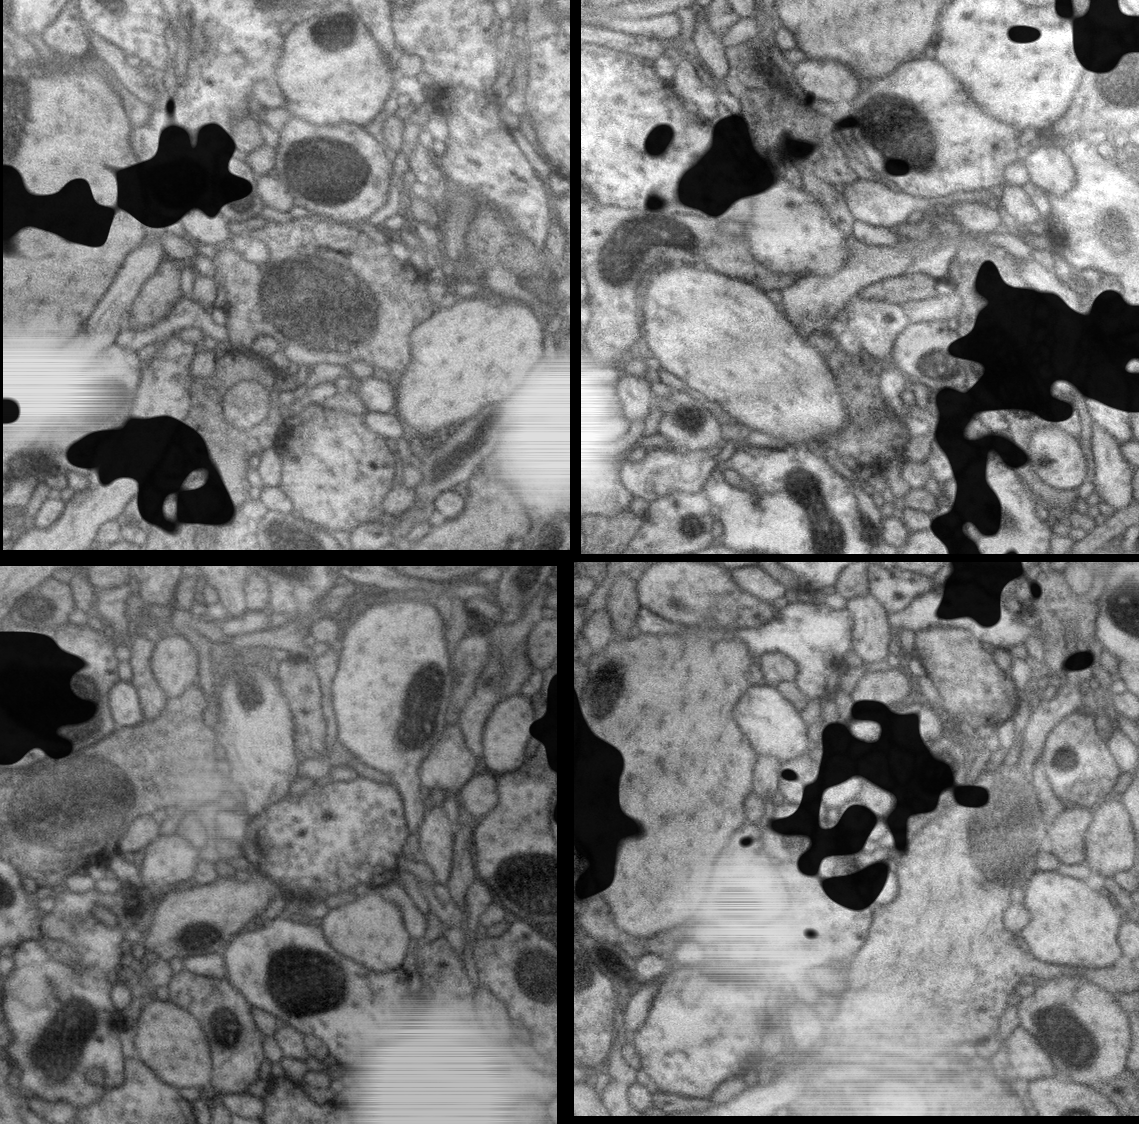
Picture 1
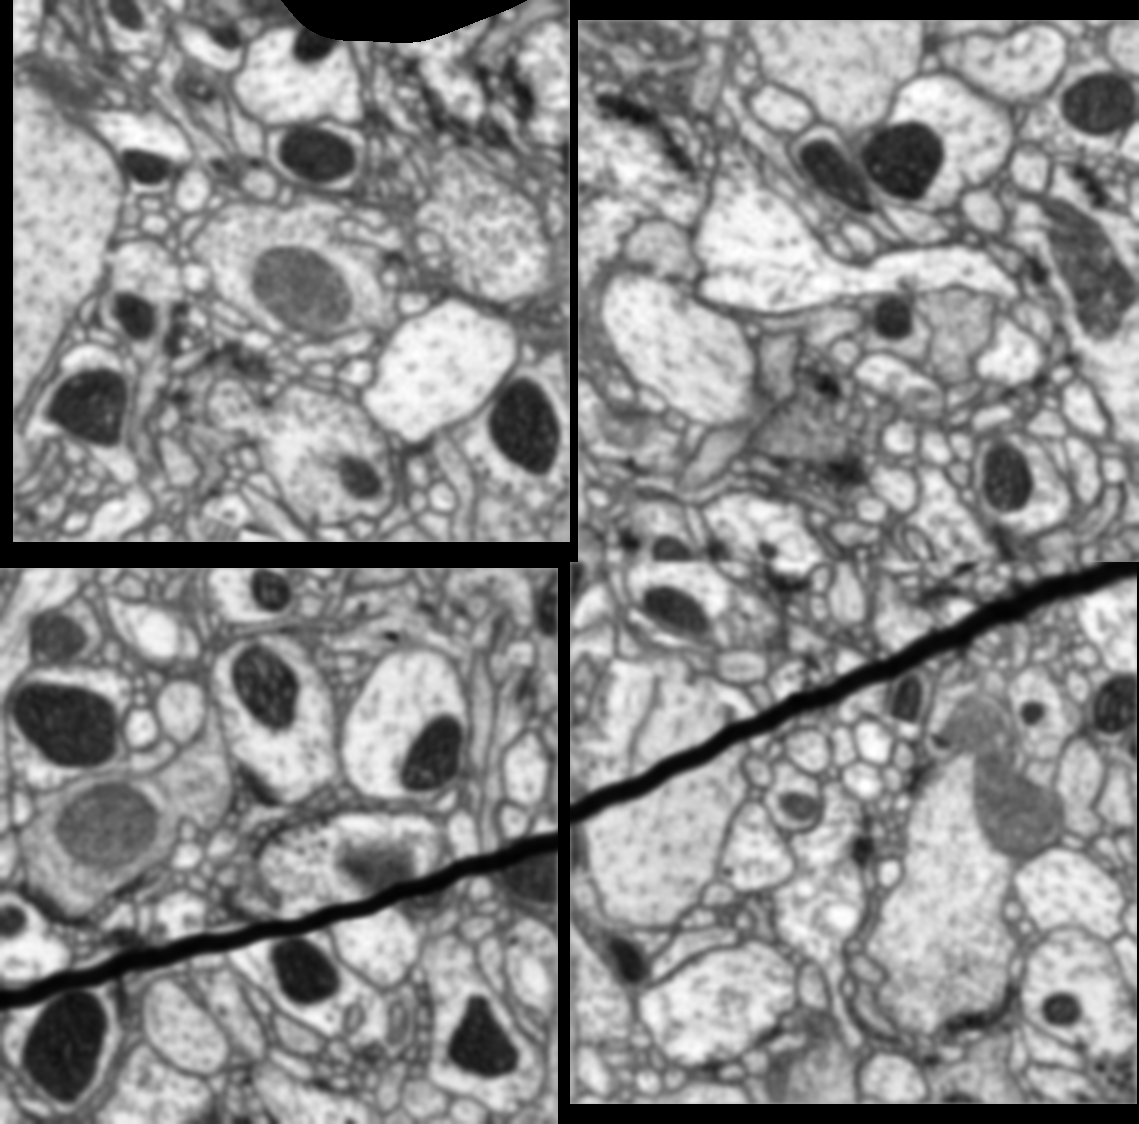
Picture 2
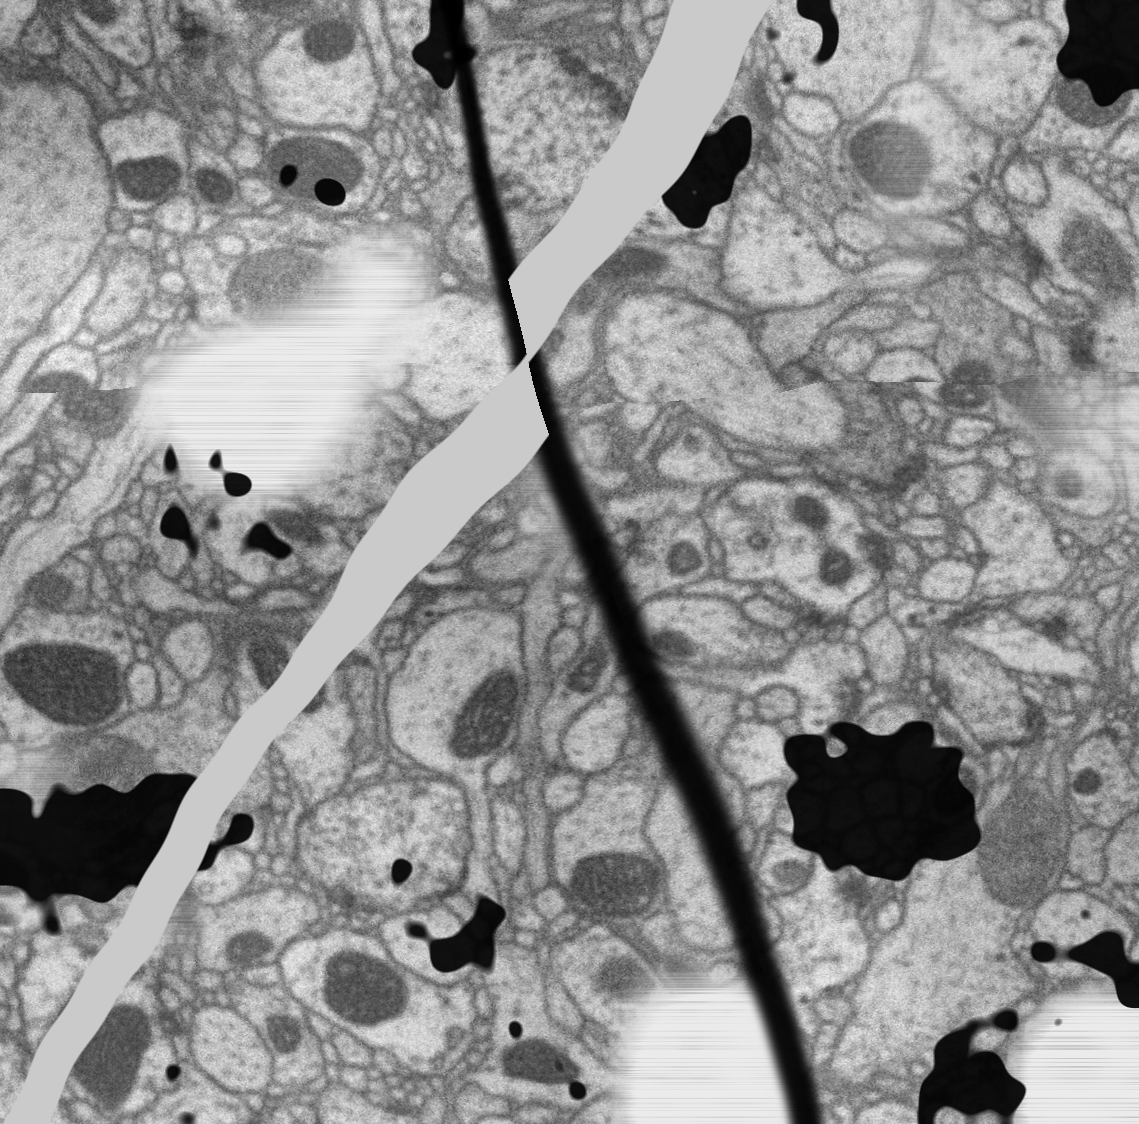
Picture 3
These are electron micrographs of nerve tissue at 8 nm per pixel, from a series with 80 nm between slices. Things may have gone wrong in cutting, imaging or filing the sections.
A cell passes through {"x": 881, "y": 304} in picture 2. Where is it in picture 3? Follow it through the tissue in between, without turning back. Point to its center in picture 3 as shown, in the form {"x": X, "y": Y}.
{"x": 910, "y": 333}

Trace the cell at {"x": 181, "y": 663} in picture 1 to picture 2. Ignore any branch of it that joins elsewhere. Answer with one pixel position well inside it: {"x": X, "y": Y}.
{"x": 182, "y": 708}

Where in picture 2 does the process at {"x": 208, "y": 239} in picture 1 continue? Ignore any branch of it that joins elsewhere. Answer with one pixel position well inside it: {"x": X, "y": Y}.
{"x": 193, "y": 187}

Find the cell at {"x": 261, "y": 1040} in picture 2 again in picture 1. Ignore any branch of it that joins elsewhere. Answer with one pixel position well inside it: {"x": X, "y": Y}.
{"x": 237, "y": 1045}

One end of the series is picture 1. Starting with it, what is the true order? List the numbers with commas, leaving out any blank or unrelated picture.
1, 3, 2

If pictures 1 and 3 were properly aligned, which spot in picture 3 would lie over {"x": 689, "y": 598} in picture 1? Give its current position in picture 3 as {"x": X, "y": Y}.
{"x": 684, "y": 634}

